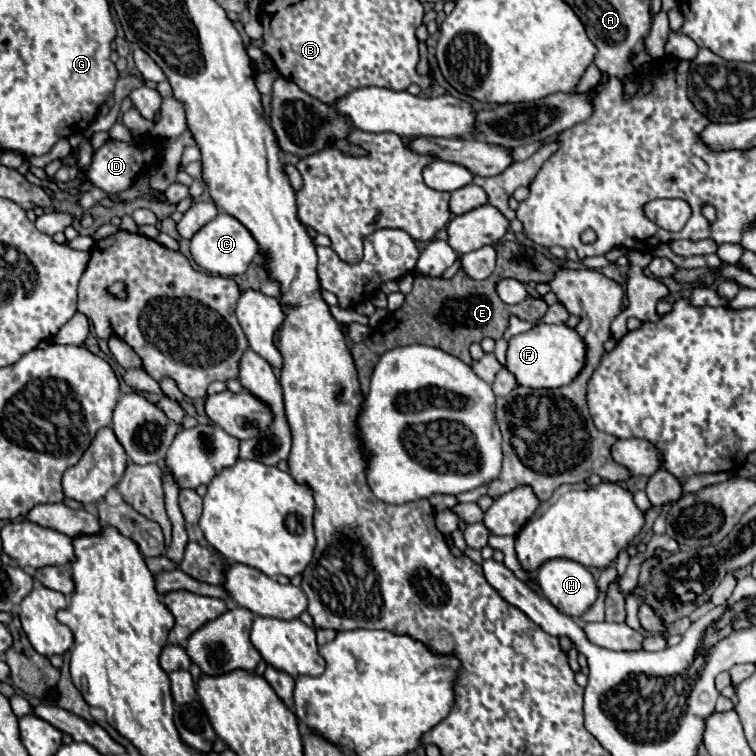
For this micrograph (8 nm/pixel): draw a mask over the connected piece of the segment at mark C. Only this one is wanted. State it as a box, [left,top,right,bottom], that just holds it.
[190,213,258,277]

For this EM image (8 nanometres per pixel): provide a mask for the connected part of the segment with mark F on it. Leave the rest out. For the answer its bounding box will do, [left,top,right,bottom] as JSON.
[506,323,586,389]

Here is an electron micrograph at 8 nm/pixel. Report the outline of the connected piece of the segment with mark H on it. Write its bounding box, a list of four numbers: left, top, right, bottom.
[536,559,598,619]

